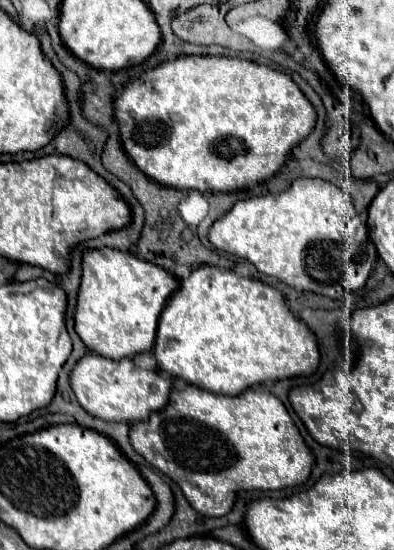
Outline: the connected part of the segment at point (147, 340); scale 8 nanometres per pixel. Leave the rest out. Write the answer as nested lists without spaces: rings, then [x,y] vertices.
[[[115,248],[87,250],[77,298],[75,332],[99,356],[121,360],[149,352],[155,344],[159,316],[179,282],[167,270]]]

